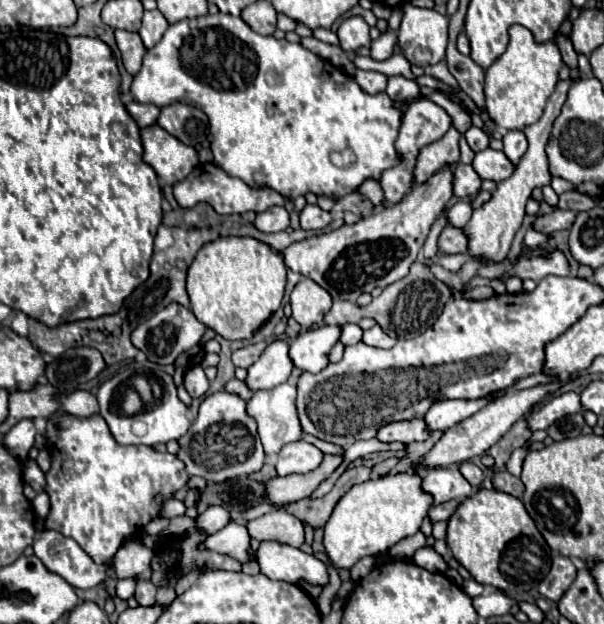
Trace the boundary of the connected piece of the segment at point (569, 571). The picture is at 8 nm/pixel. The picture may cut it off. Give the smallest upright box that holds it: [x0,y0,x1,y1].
[539,556,577,602]

